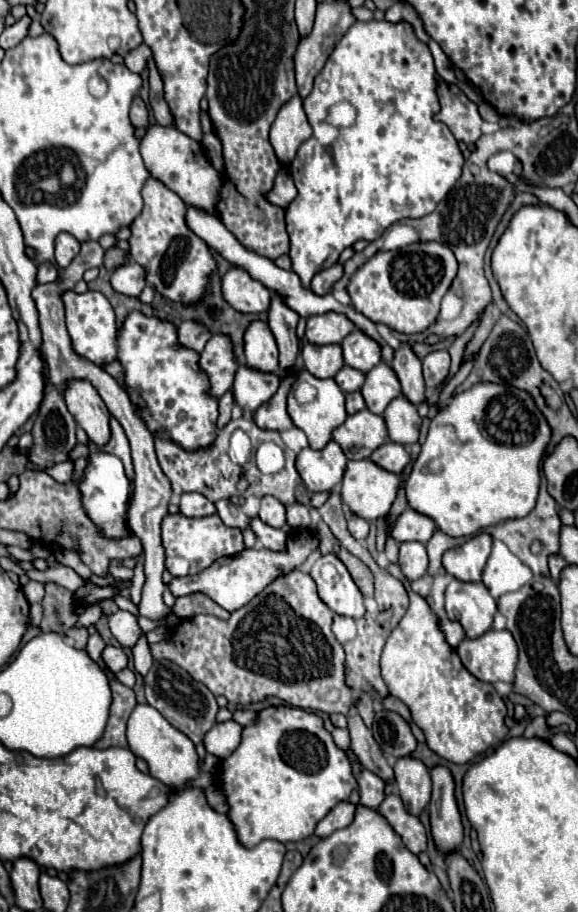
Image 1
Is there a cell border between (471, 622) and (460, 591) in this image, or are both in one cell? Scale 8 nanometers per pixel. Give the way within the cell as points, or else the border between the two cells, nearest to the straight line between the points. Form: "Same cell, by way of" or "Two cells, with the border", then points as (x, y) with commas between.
Same cell, by way of (472, 606)

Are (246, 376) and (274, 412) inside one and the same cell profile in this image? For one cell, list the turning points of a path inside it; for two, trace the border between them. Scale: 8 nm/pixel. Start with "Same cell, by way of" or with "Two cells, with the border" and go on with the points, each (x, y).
Two cells, with the border (251, 415), (255, 414), (255, 411), (277, 392), (281, 379)

